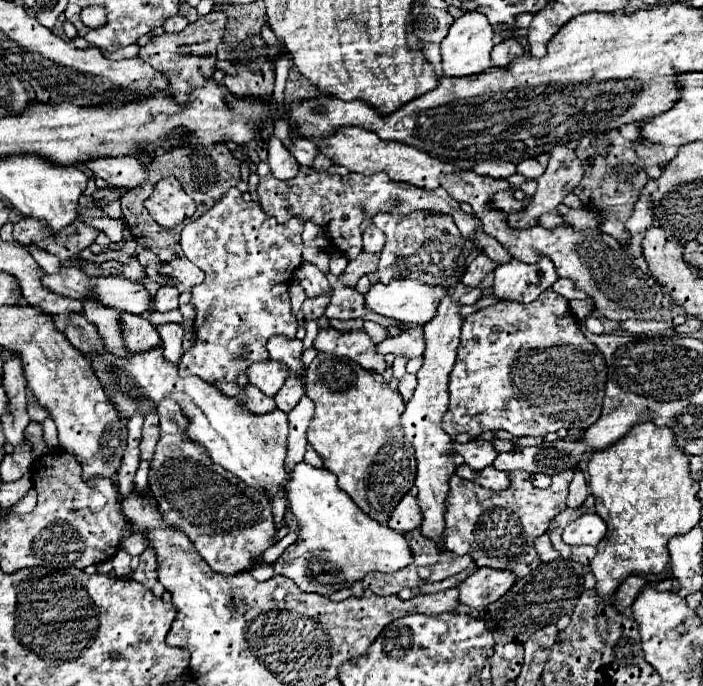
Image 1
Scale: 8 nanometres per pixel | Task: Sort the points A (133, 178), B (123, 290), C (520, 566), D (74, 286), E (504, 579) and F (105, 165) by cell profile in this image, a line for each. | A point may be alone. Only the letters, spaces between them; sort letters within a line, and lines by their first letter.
A F
B D
C
E

